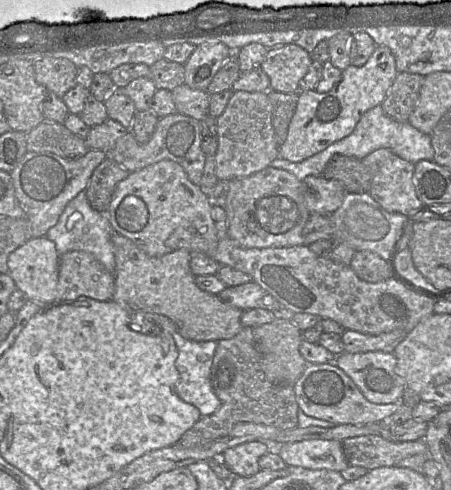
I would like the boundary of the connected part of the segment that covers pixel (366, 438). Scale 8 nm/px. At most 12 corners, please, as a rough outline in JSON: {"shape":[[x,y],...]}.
{"shape":[[381,435],[341,442],[349,465],[372,470],[429,455],[425,439]]}

